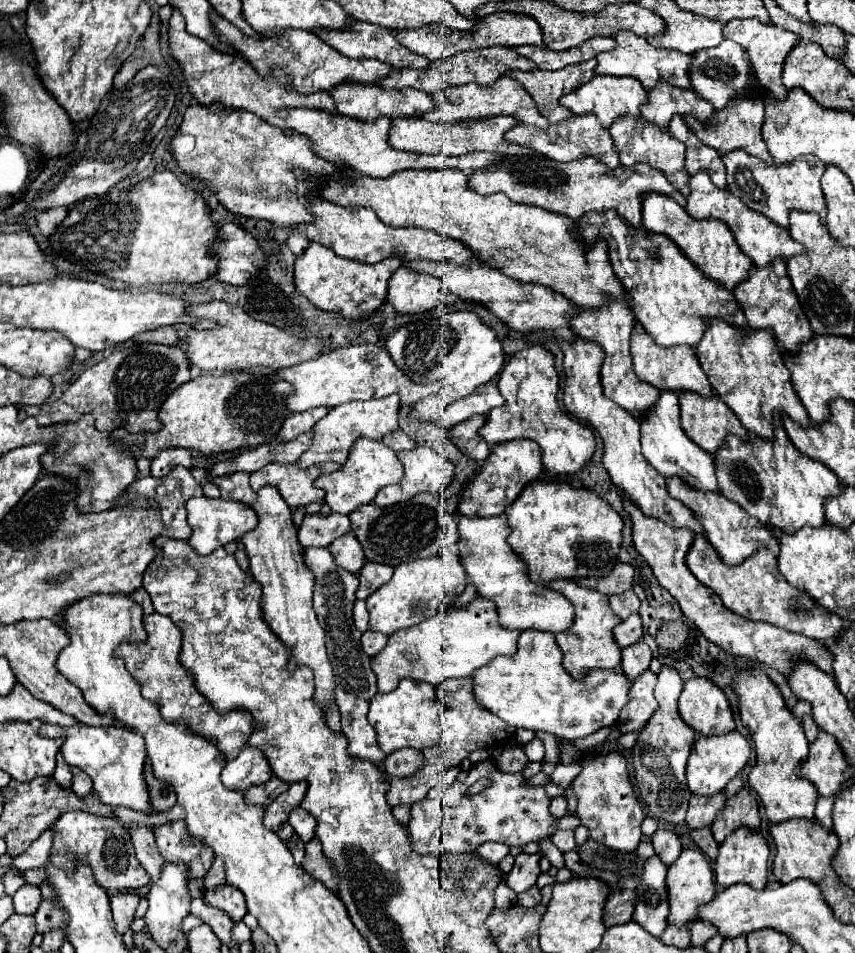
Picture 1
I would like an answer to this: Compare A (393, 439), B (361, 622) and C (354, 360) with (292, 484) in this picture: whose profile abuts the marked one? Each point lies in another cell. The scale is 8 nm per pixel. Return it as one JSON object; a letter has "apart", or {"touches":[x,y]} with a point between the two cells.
{"A":"apart","B":"apart","C":"apart"}

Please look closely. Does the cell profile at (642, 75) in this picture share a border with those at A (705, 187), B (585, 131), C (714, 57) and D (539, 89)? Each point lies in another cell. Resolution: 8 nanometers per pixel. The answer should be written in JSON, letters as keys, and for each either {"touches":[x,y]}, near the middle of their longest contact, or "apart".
{"A":"apart","B":"apart","C":{"touches":[687,72]},"D":{"touches":[595,66]}}

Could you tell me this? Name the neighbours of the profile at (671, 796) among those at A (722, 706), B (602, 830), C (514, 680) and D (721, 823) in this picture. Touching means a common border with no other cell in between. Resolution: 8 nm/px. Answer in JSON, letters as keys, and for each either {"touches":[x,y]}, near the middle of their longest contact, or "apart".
{"A":{"touches":[679,713]},"B":{"touches":[637,791]},"C":"apart","D":"apart"}

